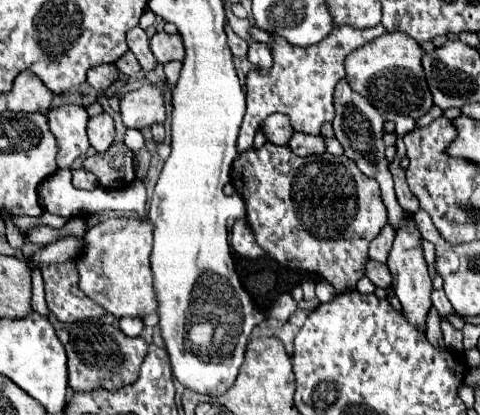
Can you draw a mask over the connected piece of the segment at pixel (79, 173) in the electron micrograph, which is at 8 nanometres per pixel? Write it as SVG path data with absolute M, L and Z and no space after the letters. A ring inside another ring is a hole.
M73 169L73 185L77 189L95 189L99 183L97 177L93 177L93 173L85 169Z

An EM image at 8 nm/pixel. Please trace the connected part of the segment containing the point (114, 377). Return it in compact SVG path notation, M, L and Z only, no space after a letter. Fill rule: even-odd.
M87 321L71 329L71 339L65 345L69 359L69 387L73 391L91 389L119 389L131 385L139 375L139 365L147 353L149 343L141 337L127 337L121 329L105 323Z

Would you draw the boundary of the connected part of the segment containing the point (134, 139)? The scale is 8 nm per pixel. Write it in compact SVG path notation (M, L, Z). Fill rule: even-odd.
M127 129L127 133L125 133L125 145L127 145L133 153L137 153L137 151L145 145L145 139L143 135L141 135L141 131Z

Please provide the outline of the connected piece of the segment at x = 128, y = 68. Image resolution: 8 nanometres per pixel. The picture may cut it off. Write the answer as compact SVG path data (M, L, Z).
M127 51L115 65L117 65L119 73L123 73L123 75L137 75L141 71L141 65L131 51Z

